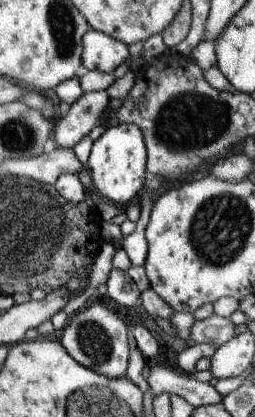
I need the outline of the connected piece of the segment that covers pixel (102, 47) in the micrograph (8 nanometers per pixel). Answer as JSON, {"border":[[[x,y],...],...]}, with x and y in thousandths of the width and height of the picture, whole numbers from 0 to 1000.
{"border":[[[349,67],[322,94],[318,165],[439,175],[506,139],[498,110]]]}

